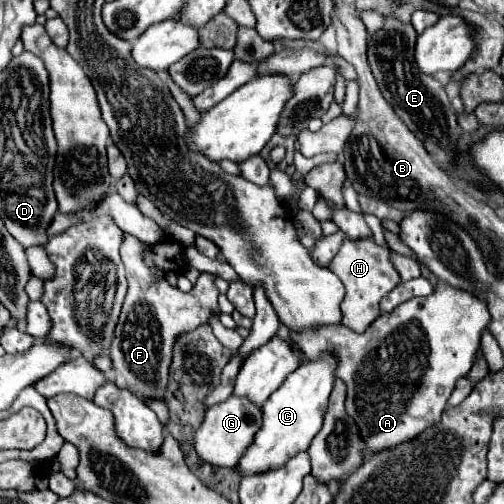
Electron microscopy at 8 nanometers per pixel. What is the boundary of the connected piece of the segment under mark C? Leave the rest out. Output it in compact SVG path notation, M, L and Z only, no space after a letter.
M323 352L317 360L307 360L295 372L291 372L283 386L269 396L269 400L263 404L263 428L257 432L251 448L237 464L241 476L265 472L267 468L279 468L279 464L285 464L291 456L309 448L311 440L321 430L327 400L335 384L335 370L335 356L331 352Z

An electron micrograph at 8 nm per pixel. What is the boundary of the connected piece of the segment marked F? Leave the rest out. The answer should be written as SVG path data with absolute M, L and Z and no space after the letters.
M127 234L123 248L121 248L121 256L123 256L123 264L125 264L125 270L127 270L129 290L127 290L127 296L125 296L125 302L123 302L121 316L119 316L117 326L115 326L115 338L111 342L109 356L111 356L111 362L113 362L113 370L115 370L115 384L119 388L127 388L129 392L133 392L135 396L139 396L143 400L165 400L165 392L167 392L167 384L169 384L169 364L171 364L171 358L173 358L173 344L177 342L177 338L181 334L193 332L199 326L209 324L211 314L217 314L217 316L221 314L219 304L217 304L219 292L213 284L217 280L217 276L203 272L201 278L197 280L195 288L185 294L179 288L169 286L167 280L153 282L153 272L143 264L141 254L143 254L141 240Z

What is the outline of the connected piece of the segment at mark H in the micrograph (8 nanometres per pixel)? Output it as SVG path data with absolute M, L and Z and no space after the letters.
M345 238L341 250L329 264L329 270L335 272L345 286L345 298L341 302L341 324L351 328L353 332L363 332L379 316L379 300L401 282L399 272L391 262L391 248L375 244L373 238Z

